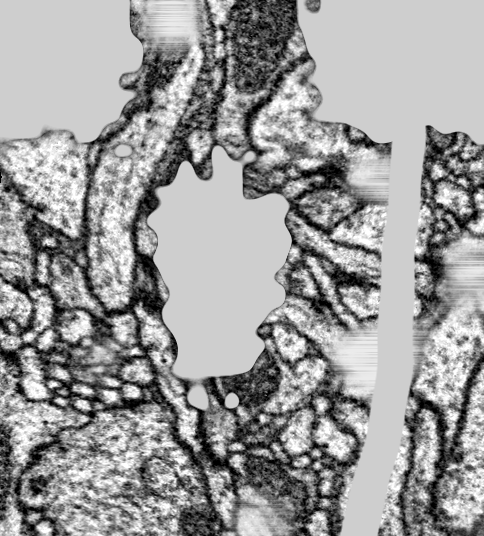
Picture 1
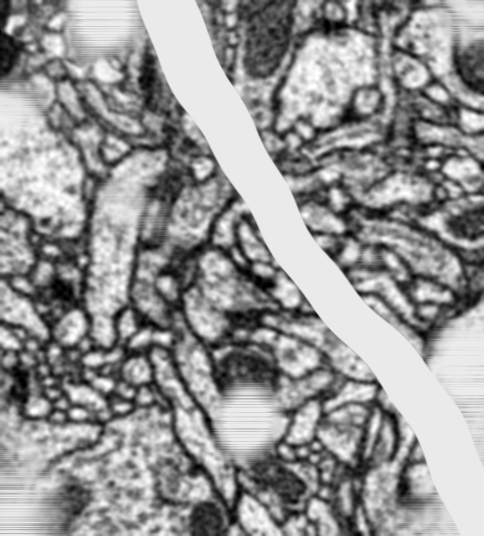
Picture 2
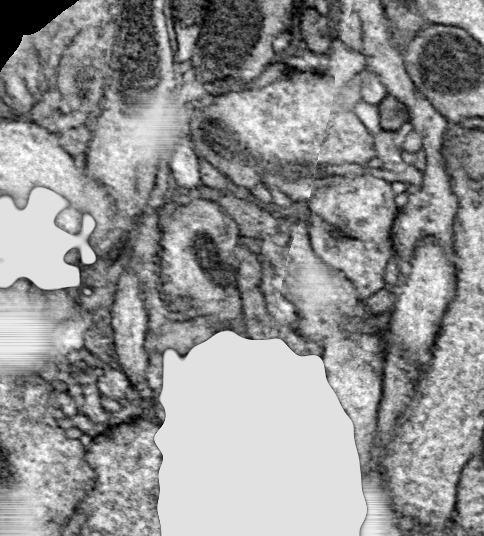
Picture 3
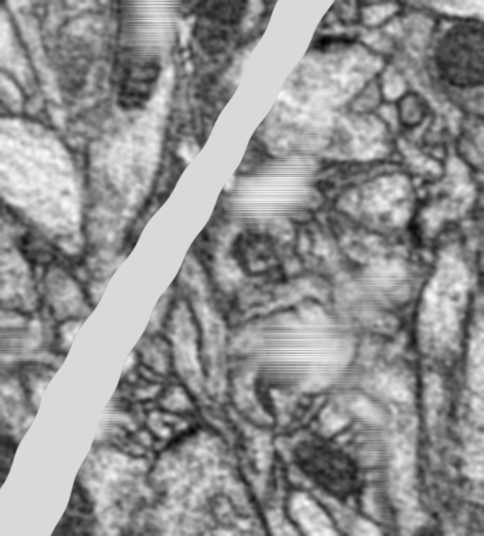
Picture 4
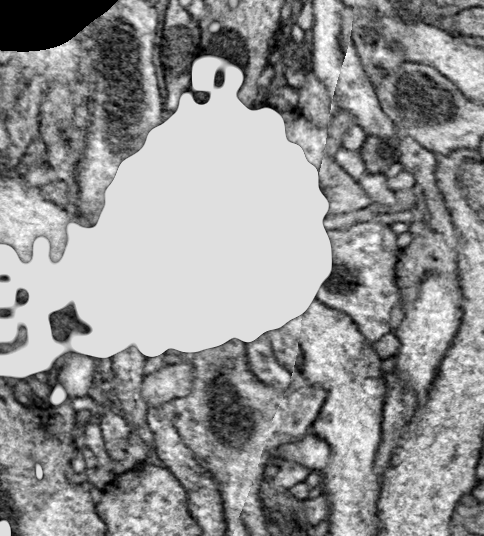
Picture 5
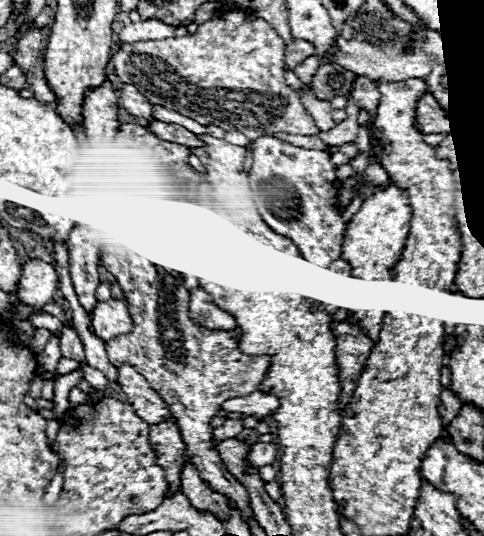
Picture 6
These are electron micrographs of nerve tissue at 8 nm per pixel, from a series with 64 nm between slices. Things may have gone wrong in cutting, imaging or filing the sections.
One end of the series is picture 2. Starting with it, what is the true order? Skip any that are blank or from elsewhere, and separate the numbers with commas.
2, 1, 4, 3, 5, 6

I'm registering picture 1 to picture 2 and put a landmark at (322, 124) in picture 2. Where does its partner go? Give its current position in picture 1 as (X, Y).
(306, 159)

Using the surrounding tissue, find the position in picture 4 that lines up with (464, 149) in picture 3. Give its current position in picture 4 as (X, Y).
(483, 137)

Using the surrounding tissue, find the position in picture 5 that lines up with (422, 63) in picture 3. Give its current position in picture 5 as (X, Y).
(397, 101)

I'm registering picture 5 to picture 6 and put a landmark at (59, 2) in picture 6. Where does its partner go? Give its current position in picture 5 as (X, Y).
(91, 112)

